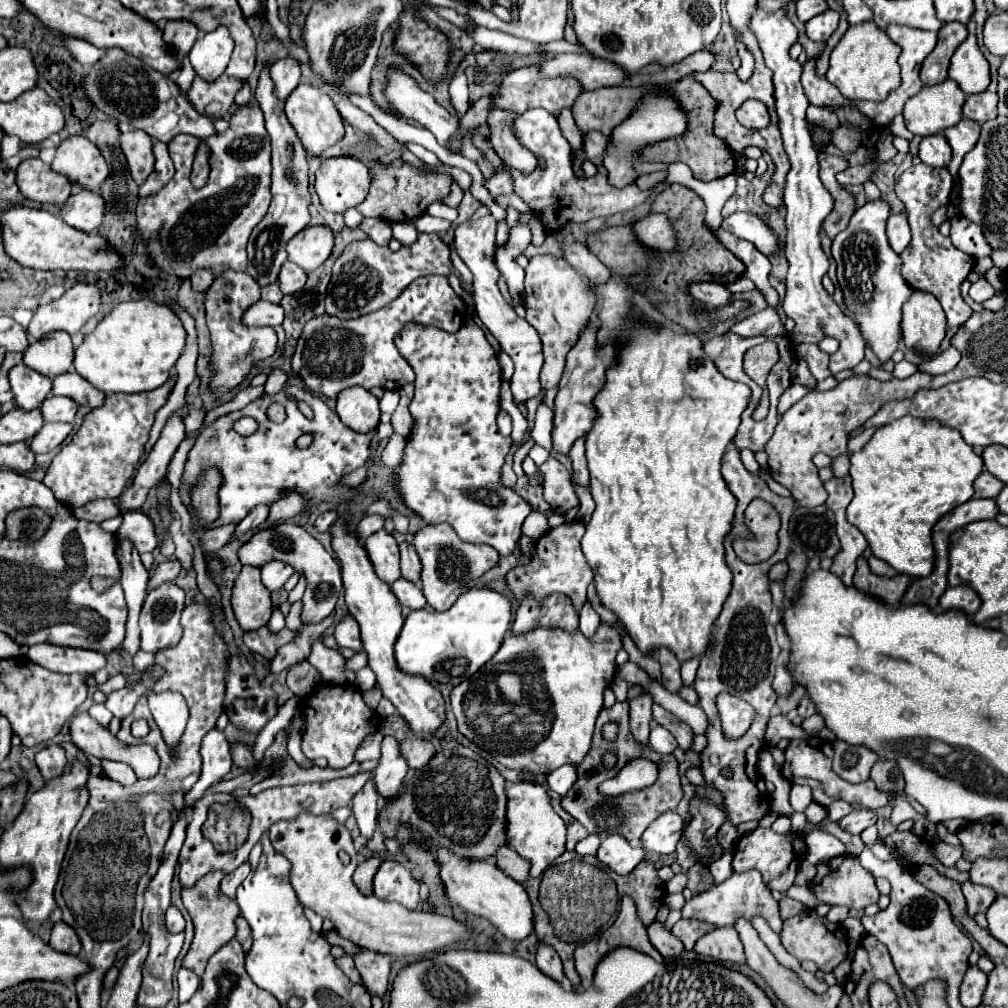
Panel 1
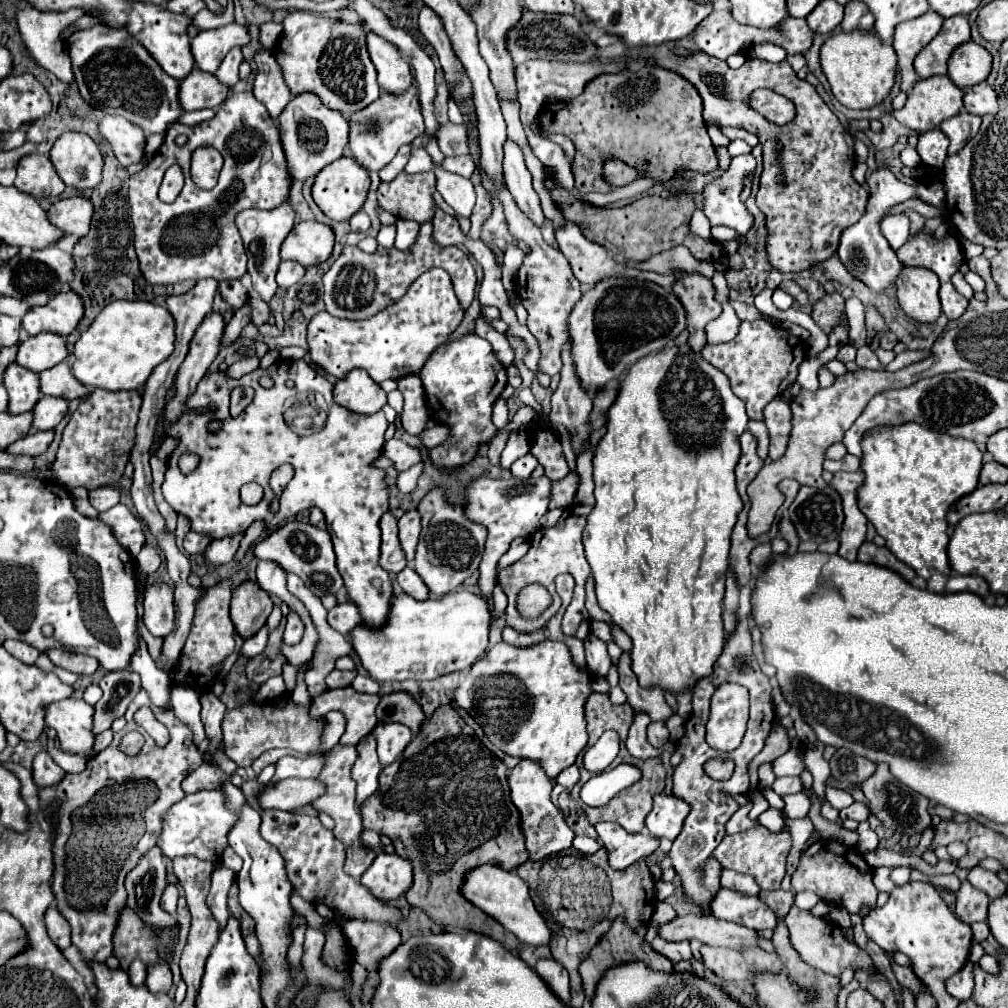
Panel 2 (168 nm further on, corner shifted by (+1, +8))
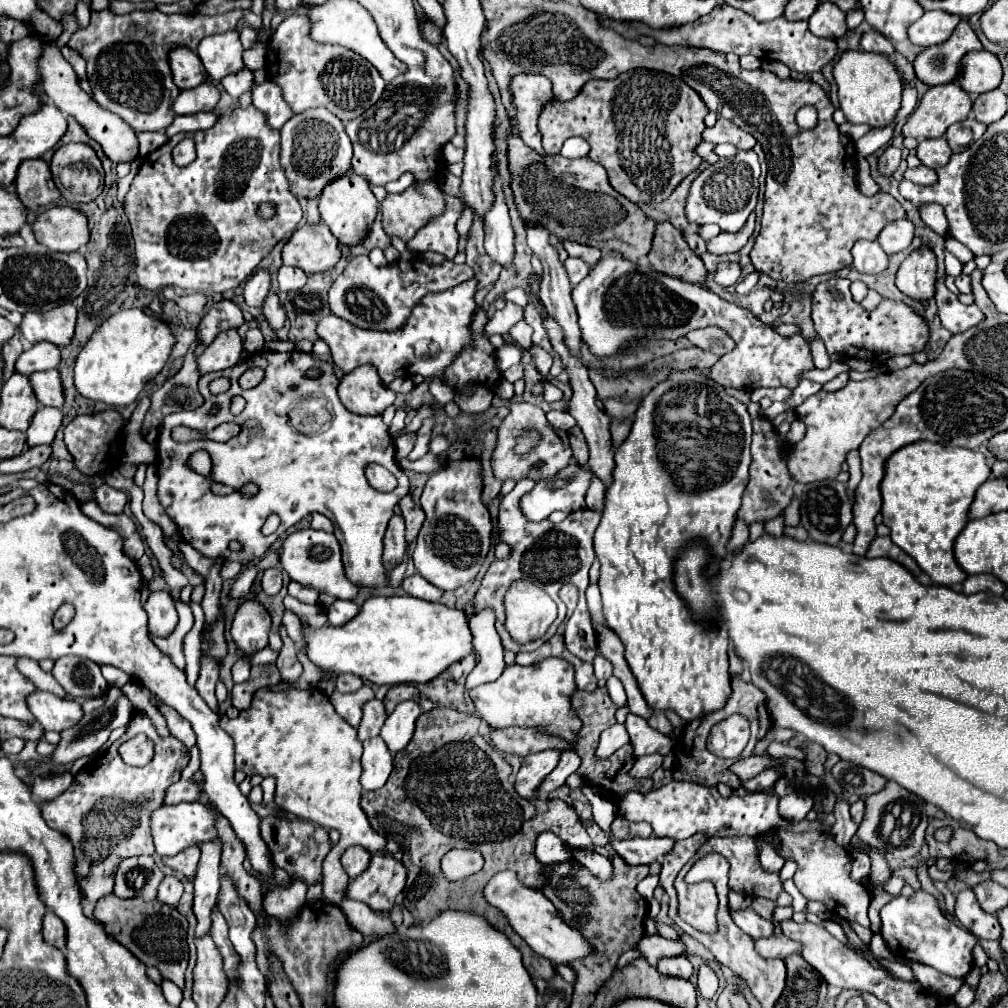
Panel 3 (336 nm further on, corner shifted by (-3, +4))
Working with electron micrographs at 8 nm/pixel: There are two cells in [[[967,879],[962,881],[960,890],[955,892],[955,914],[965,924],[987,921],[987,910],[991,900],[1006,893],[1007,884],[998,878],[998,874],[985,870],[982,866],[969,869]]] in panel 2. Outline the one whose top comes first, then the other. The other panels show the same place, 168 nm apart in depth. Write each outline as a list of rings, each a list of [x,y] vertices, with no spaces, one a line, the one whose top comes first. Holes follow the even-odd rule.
[[[973,866],[968,871],[967,879],[969,883],[972,883],[973,887],[979,888],[981,892],[988,895],[989,899],[1000,898],[1000,896],[1007,892],[1007,884],[998,878],[997,873],[987,869],[985,870],[982,866]]]
[[[968,879],[962,881],[960,890],[955,894],[955,914],[959,920],[969,925],[987,921],[987,910],[991,902],[988,895],[973,887]]]

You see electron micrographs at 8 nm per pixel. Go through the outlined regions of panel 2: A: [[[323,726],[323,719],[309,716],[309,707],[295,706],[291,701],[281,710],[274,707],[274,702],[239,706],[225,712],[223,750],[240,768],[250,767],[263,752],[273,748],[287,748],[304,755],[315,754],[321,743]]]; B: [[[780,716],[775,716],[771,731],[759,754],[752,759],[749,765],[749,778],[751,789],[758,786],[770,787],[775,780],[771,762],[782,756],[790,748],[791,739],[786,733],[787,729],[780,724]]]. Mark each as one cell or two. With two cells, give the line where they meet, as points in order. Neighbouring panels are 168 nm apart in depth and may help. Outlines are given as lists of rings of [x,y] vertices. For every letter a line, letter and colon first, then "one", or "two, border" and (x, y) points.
A: one
B: two, border (770, 763), (764, 762), (757, 768), (758, 785)

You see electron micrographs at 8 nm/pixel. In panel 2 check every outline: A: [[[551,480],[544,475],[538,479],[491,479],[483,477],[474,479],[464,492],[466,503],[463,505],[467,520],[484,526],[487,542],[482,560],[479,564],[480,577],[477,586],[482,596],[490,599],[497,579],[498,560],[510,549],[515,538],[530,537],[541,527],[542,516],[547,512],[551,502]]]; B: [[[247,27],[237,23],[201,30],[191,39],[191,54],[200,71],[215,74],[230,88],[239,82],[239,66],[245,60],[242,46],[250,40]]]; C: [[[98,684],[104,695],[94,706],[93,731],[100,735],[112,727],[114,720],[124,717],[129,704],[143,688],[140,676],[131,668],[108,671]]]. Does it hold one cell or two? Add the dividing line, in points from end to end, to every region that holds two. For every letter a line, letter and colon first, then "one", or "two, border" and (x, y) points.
A: one
B: two, border (241, 47), (233, 47), (223, 57), (215, 73)
C: one

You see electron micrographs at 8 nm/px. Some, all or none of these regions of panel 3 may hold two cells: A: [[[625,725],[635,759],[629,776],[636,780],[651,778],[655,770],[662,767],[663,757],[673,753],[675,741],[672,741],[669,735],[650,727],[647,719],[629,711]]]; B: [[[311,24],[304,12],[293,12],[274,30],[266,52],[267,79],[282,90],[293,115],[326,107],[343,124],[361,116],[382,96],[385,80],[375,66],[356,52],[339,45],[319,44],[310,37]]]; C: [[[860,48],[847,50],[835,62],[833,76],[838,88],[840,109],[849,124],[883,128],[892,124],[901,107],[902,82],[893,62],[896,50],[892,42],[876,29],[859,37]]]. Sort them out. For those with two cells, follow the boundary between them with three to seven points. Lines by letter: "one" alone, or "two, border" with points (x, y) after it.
A: two, border (662, 757), (658, 753), (650, 753), (635, 759)
B: one
C: two, border (859, 48), (875, 52), (891, 58)

